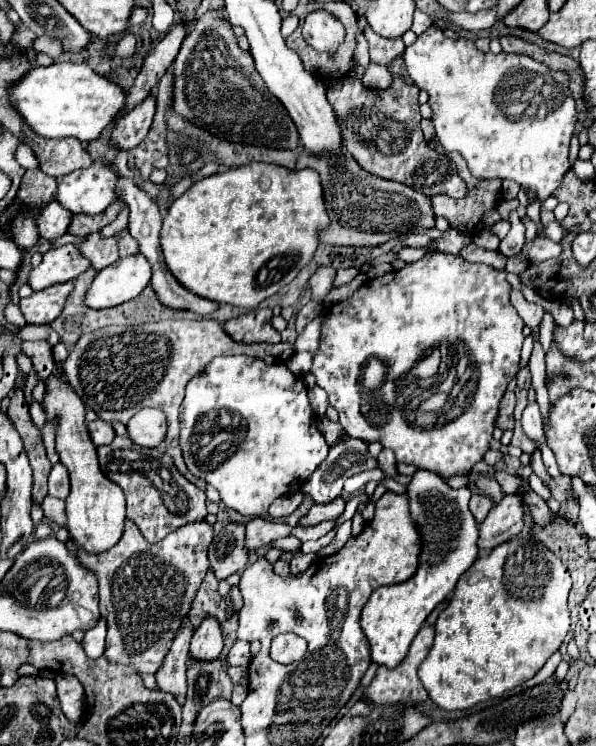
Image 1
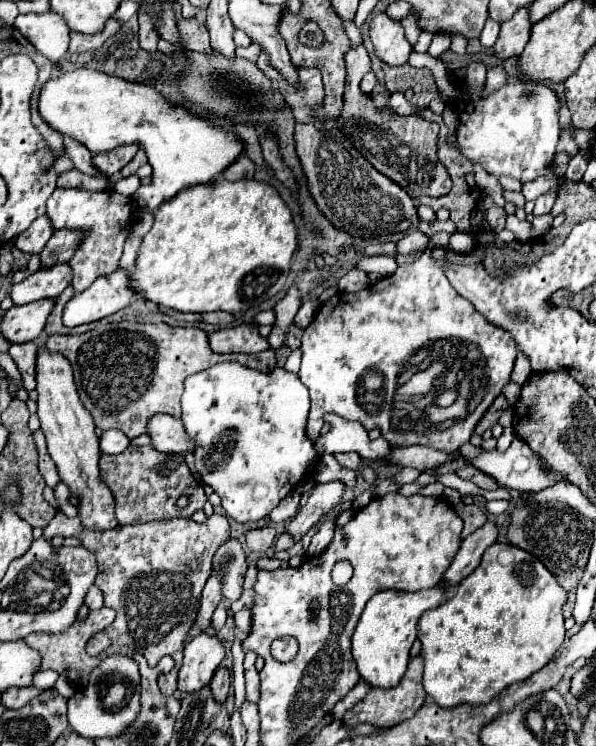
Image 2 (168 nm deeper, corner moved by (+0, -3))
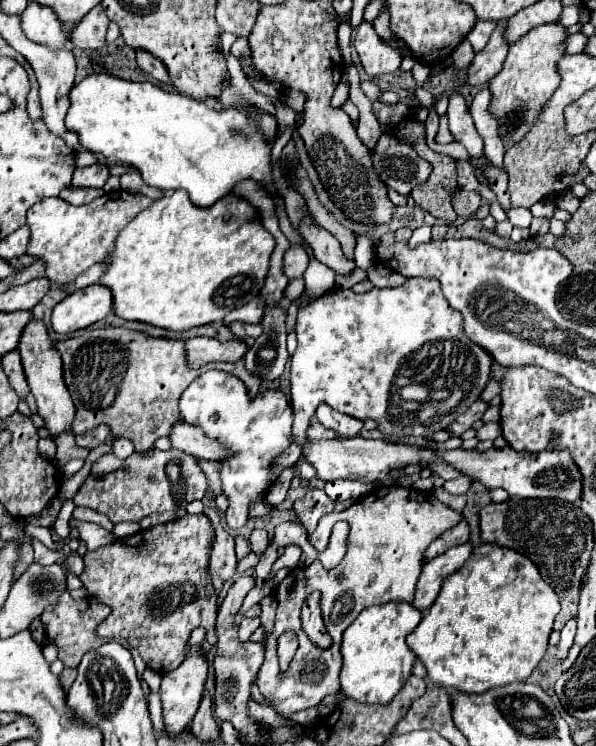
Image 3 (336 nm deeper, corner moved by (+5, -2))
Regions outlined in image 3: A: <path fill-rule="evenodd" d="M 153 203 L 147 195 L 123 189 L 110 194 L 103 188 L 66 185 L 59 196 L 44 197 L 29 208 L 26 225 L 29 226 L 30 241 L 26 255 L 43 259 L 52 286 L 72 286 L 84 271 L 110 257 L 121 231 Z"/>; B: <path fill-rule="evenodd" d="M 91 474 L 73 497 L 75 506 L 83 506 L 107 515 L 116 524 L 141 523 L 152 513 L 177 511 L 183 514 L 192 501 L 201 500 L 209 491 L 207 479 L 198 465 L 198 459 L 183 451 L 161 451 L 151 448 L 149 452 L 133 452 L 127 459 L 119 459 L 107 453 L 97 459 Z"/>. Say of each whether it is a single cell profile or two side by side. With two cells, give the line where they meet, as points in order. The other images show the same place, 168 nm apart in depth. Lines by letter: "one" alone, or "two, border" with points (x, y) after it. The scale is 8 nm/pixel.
A: two, border (104, 192), (101, 196), (83, 204), (73, 204), (58, 196)
B: two, border (122, 459), (121, 465), (114, 470), (101, 475), (91, 474)

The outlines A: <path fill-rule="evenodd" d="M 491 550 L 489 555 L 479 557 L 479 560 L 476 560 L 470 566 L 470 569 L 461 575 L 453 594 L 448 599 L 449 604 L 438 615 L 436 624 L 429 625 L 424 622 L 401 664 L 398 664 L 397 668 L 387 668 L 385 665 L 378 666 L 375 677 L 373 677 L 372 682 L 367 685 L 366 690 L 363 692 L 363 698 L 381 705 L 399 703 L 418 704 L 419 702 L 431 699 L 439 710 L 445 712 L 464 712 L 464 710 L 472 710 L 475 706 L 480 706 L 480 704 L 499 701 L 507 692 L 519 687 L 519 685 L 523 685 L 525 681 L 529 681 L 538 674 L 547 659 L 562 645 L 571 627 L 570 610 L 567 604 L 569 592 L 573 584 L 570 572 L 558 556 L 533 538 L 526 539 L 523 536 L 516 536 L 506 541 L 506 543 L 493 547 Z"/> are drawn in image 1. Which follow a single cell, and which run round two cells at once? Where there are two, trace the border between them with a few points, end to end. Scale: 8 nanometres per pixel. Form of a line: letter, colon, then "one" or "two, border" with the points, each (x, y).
A: two, border (433, 625), (434, 636), (431, 647), (417, 671), (419, 681), (429, 698)

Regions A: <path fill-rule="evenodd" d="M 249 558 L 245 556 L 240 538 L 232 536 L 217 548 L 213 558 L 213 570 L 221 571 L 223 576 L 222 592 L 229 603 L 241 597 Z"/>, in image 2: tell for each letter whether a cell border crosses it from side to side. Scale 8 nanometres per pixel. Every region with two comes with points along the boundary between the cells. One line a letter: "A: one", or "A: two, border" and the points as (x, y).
A: one

